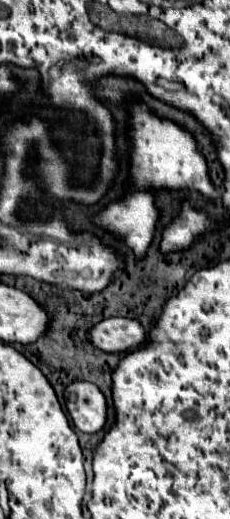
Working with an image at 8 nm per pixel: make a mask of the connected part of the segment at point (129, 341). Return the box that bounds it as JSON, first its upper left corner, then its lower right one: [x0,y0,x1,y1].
[91,318,147,352]

